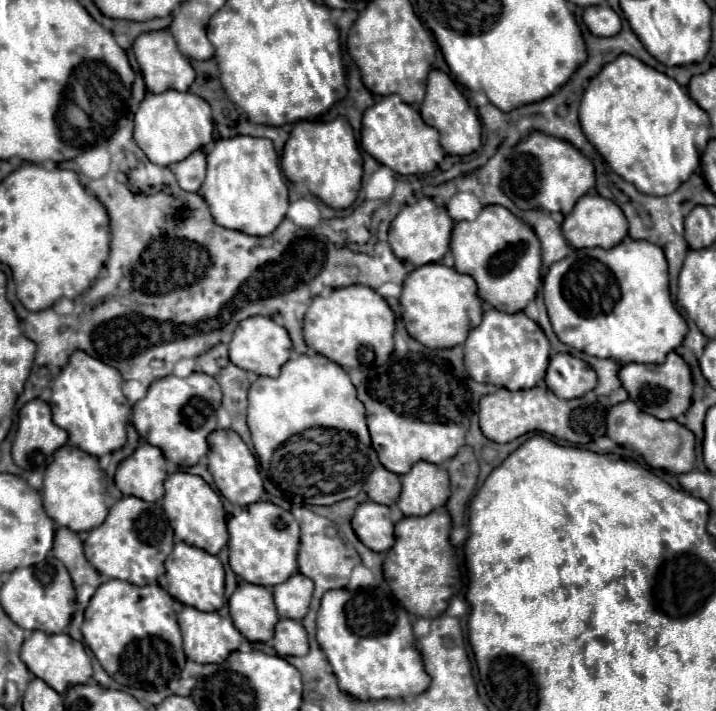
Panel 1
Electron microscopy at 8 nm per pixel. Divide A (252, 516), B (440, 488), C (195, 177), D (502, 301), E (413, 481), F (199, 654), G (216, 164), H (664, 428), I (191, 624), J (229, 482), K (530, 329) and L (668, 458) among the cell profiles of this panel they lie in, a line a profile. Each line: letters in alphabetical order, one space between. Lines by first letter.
A
B E
C
D
F I
G
H L
J
K

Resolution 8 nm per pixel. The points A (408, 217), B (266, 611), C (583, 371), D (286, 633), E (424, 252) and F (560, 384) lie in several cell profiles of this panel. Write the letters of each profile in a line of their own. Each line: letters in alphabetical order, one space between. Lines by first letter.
A E
B
C F
D

